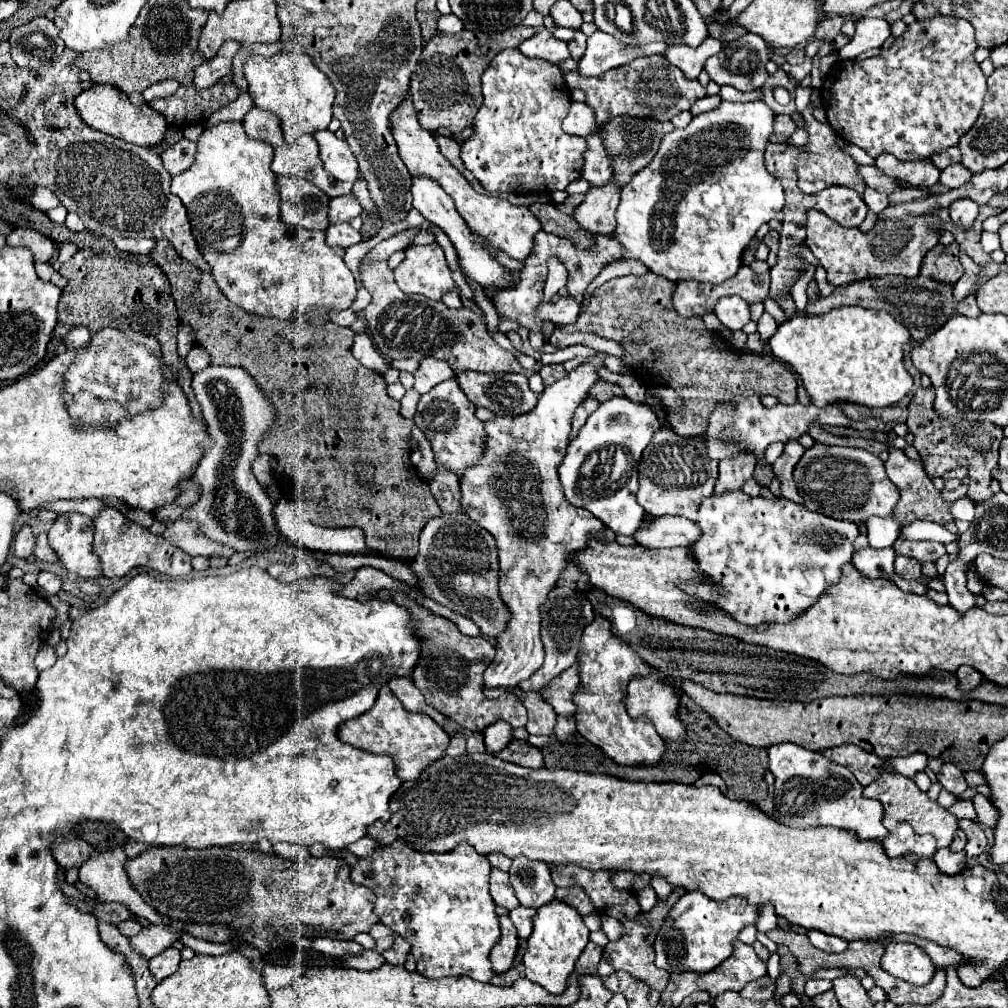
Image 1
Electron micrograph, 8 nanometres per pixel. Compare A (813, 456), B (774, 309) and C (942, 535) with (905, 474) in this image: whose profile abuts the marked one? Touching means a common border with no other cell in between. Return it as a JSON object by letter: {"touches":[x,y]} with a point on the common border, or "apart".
{"A":{"touches":[895,486]},"B":"apart","C":{"touches":[922,520]}}

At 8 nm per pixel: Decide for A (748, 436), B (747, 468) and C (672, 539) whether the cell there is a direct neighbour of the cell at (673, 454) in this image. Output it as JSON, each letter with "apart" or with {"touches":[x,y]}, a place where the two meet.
{"A":{"touches":[707,451]},"B":{"touches":[717,477]},"C":{"touches":[675,515]}}

